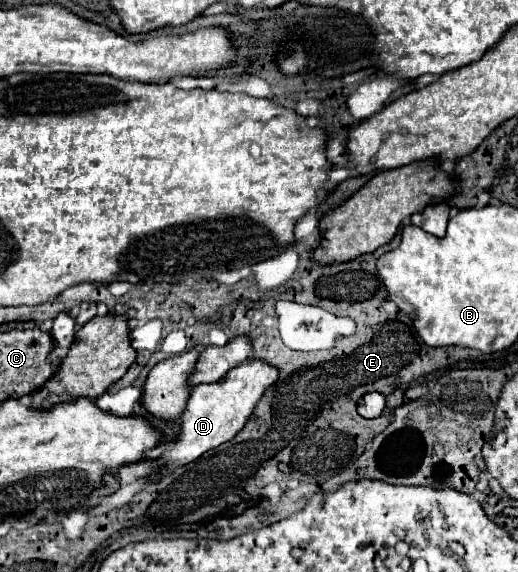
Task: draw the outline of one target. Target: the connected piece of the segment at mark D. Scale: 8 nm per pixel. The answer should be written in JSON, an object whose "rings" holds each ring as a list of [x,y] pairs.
{"rings":[[[246,360],[244,364],[232,368],[222,380],[194,386],[190,402],[182,414],[182,430],[176,446],[158,458],[162,462],[162,468],[176,468],[194,462],[206,450],[232,440],[246,426],[246,420],[250,412],[254,412],[256,402],[262,398],[262,392],[266,392],[266,388],[270,388],[274,380],[278,380],[278,368],[266,364],[264,360]]]}

